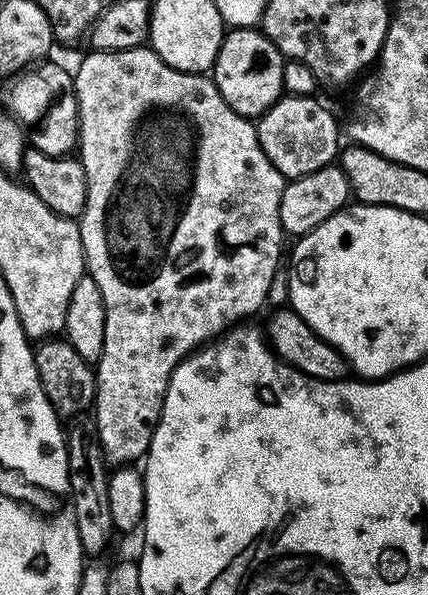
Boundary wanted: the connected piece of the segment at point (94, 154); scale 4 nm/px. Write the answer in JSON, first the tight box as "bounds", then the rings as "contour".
{"bounds":[73,46,285,466],"contour":[[[150,46],[130,48],[129,50],[117,50],[116,52],[96,52],[91,50],[88,51],[88,53],[88,56],[80,62],[79,69],[74,69],[73,75],[75,77],[77,106],[79,107],[79,143],[77,145],[77,156],[78,159],[83,161],[85,178],[87,179],[87,201],[85,202],[85,210],[83,211],[83,215],[78,217],[77,223],[81,230],[86,275],[91,276],[93,282],[97,282],[97,290],[101,290],[101,298],[105,302],[105,346],[101,350],[101,358],[98,360],[97,367],[95,368],[95,403],[93,405],[93,415],[95,418],[95,425],[99,431],[99,444],[103,448],[103,459],[111,466],[127,466],[132,462],[142,461],[147,455],[147,451],[151,445],[151,439],[155,433],[155,427],[159,421],[159,415],[163,409],[163,399],[167,393],[169,378],[173,374],[175,367],[177,367],[184,358],[191,355],[196,348],[202,348],[204,344],[216,339],[224,330],[234,328],[236,324],[254,317],[251,315],[253,315],[259,307],[264,307],[264,305],[267,304],[269,282],[273,282],[273,274],[281,266],[279,255],[283,252],[283,240],[285,241],[285,233],[281,226],[281,194],[283,193],[285,177],[279,173],[277,166],[273,166],[273,162],[269,162],[269,158],[265,154],[265,150],[259,141],[259,133],[256,125],[252,123],[248,117],[239,116],[231,109],[229,102],[225,102],[221,98],[221,94],[217,90],[214,79],[212,79],[210,75],[177,70],[173,66],[169,66],[165,63]]]}

